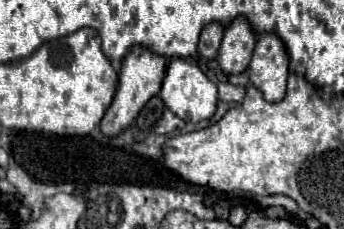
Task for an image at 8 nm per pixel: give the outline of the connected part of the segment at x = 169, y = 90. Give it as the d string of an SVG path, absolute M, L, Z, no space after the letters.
M170 59L168 69L166 69L166 77L162 81L160 97L172 113L176 113L180 119L192 121L192 123L210 119L214 115L216 107L218 107L218 89L216 89L216 85L200 71L198 65L188 63L184 59Z

